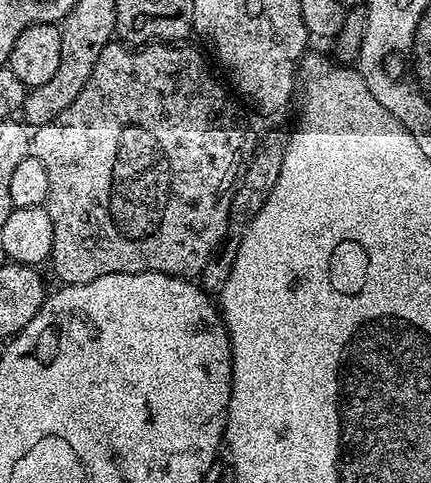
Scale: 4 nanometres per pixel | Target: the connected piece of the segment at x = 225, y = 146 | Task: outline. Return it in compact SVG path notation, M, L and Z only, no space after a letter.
M114 40L109 42L103 48L103 52L99 52L99 60L95 64L95 68L91 72L91 76L87 80L87 84L83 84L83 92L79 92L79 96L75 96L75 100L71 100L71 104L67 104L67 108L63 108L63 112L59 112L59 116L55 116L55 120L51 120L47 124L36 127L31 134L31 154L32 157L43 160L43 168L47 168L47 184L49 191L47 192L47 200L45 201L45 209L51 216L51 224L55 232L55 240L53 241L53 256L51 259L51 267L62 279L62 283L71 286L82 286L91 280L99 280L99 276L111 276L112 274L138 274L139 272L159 272L160 274L170 274L176 278L192 279L193 274L197 274L209 261L213 258L213 253L217 250L217 245L225 238L225 233L230 233L229 213L231 212L231 200L233 199L233 191L237 189L241 175L251 157L251 142L249 146L249 130L245 127L245 122L241 117L242 111L238 110L215 110L215 100L209 100L207 94L199 94L199 78L193 76L191 70L191 56L189 56L190 47L179 44L141 44L134 48L129 44L122 44L120 41Z

